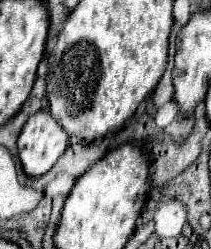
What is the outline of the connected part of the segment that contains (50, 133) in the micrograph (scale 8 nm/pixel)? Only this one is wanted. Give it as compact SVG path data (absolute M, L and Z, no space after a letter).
M48 110L36 112L18 136L18 156L28 176L46 174L68 148L68 134Z

